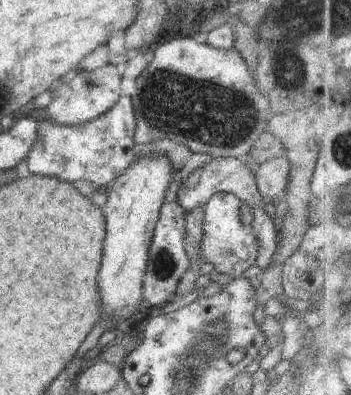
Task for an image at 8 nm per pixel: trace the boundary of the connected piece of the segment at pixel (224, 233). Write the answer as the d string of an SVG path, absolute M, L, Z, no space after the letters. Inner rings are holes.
M217 192L205 204L204 218L201 224L203 235L197 239L202 264L210 262L214 266L213 272L228 274L233 279L242 277L242 273L256 262L259 247L256 235L253 233L253 225L244 225L240 221L242 203L231 192Z

